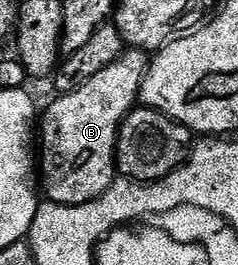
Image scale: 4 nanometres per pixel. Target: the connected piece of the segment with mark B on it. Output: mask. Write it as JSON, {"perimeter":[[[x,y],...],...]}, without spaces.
{"perimeter":[[[136,49],[126,50],[120,59],[111,61],[111,65],[107,65],[107,69],[102,69],[101,72],[95,73],[95,77],[91,77],[91,81],[83,81],[83,85],[79,85],[79,89],[75,89],[66,95],[58,94],[56,96],[57,100],[46,109],[45,116],[43,116],[42,119],[40,116],[39,131],[41,127],[41,159],[39,155],[39,187],[43,192],[44,198],[48,200],[48,202],[67,205],[68,207],[90,203],[99,198],[99,196],[101,196],[115,181],[115,168],[117,166],[117,134],[119,133],[123,120],[129,116],[129,112],[132,111],[134,107],[138,106],[139,96],[141,94],[141,83],[145,79],[145,73],[149,69],[150,62],[150,56],[146,54],[146,52],[138,51]]]}

